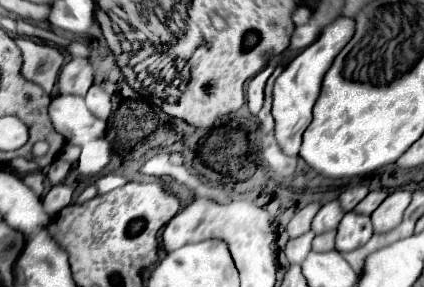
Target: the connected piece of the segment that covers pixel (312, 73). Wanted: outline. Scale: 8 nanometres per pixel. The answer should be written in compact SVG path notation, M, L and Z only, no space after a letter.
M347 16L335 18L309 48L305 48L297 58L293 58L289 62L289 66L275 80L275 88L273 88L275 140L277 140L283 154L287 154L287 156L297 156L299 154L301 136L303 136L305 128L311 122L311 108L319 98L323 76L329 70L329 66L333 64L335 56L353 38L353 34L355 34L355 20L353 18L347 18Z

